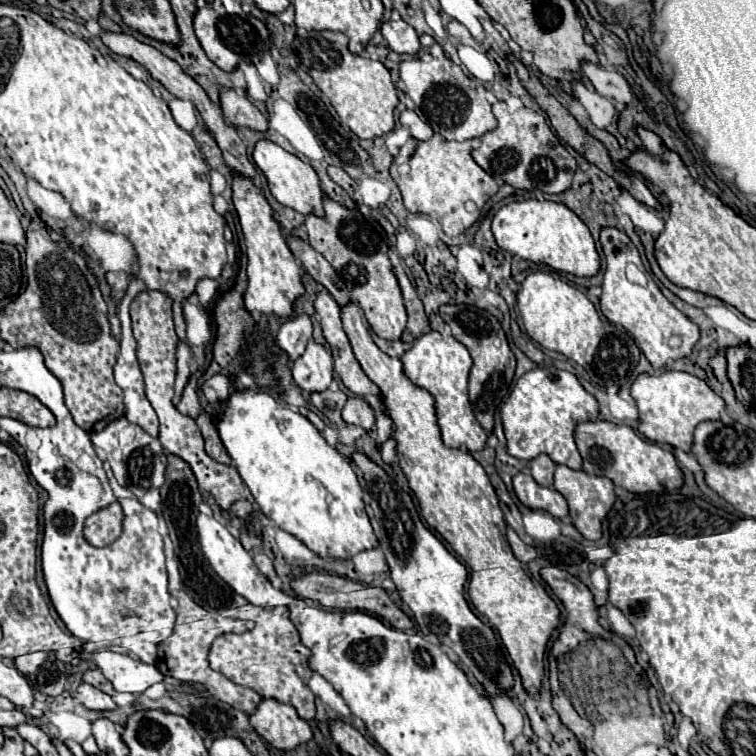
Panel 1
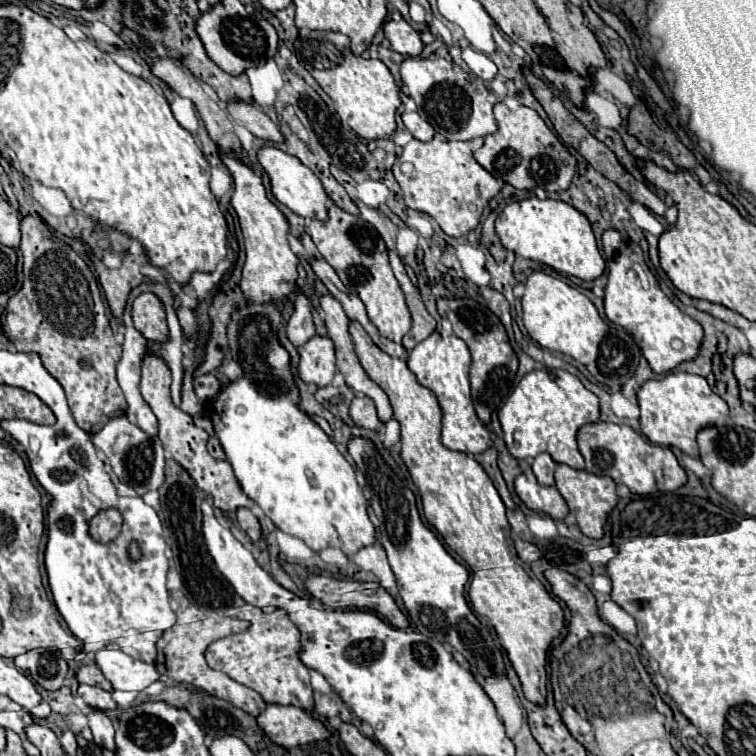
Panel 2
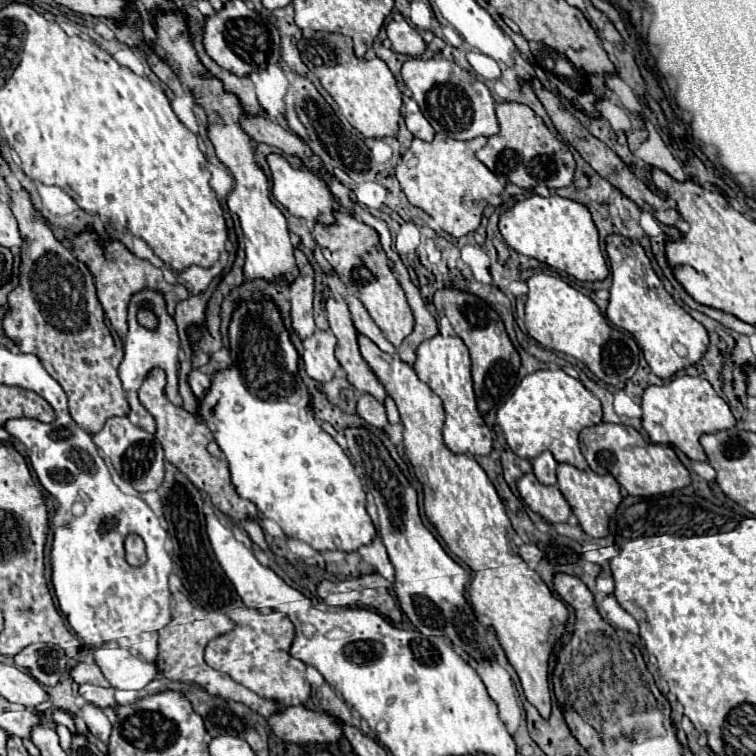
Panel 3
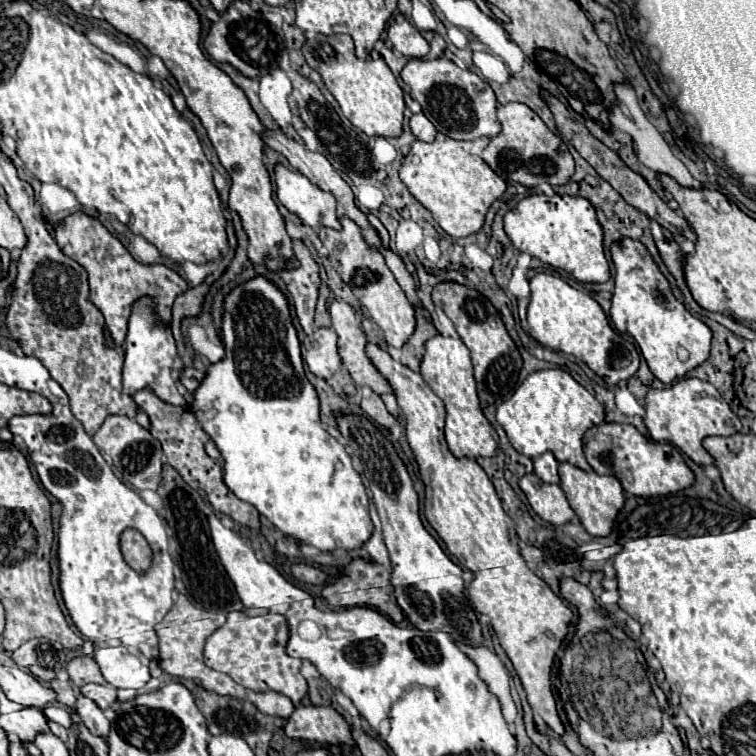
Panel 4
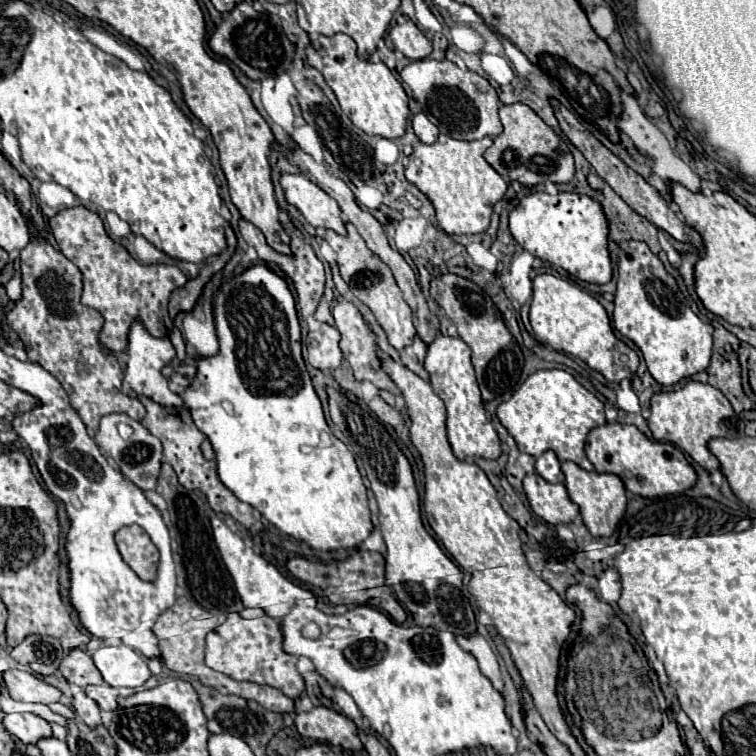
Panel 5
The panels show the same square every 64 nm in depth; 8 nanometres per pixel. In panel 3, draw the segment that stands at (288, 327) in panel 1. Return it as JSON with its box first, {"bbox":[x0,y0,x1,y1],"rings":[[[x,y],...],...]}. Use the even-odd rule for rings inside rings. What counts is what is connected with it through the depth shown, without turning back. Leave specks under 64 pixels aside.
{"bbox":[286,248,314,340],"rings":[[[296,248],[296,264],[300,270],[300,276],[292,282],[286,284],[288,294],[290,294],[290,304],[292,304],[292,330],[300,336],[300,340],[308,338],[314,334],[314,318],[312,318],[312,298],[314,298],[314,272],[304,256],[302,250]]]}

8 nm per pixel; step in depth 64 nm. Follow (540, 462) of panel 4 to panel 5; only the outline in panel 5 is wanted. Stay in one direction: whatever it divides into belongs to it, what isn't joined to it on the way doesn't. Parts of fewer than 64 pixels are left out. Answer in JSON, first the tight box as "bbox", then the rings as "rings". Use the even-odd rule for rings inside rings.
{"bbox":[536,450,564,482],"rings":[[[552,450],[544,452],[540,458],[536,458],[536,472],[546,480],[546,482],[564,482],[564,474],[560,470],[560,460]]]}

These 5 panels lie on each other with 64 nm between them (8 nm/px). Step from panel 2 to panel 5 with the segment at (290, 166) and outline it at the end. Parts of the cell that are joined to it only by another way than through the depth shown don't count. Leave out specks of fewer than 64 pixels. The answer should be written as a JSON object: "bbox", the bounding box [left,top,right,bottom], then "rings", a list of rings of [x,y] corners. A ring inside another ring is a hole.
{"bbox":[280,174,346,234],"rings":[[[280,174],[280,186],[288,204],[296,206],[308,224],[314,228],[330,228],[338,234],[346,234],[340,206],[322,188],[314,186],[304,174]]]}

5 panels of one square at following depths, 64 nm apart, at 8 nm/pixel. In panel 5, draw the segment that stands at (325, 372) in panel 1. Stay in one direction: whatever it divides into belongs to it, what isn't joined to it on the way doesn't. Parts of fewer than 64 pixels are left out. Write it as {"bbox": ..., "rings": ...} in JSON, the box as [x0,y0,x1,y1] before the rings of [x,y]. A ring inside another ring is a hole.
{"bbox":[306,324,342,372],"rings":[[[322,324],[316,332],[310,332],[306,338],[308,362],[322,372],[336,370],[342,362],[342,352],[338,342],[340,342],[338,330],[334,330],[334,326]]]}

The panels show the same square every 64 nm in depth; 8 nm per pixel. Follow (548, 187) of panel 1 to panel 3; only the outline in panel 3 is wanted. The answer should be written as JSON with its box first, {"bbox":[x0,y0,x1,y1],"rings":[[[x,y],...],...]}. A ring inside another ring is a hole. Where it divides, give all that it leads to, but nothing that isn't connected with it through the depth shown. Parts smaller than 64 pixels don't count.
{"bbox":[476,102,576,188],"rings":[[[500,102],[496,104],[496,118],[500,132],[488,138],[488,144],[476,152],[476,158],[496,176],[506,178],[508,182],[520,188],[534,188],[546,184],[552,188],[566,188],[572,184],[576,162],[572,152],[564,142],[560,142],[542,122],[542,118],[524,104]]]}

